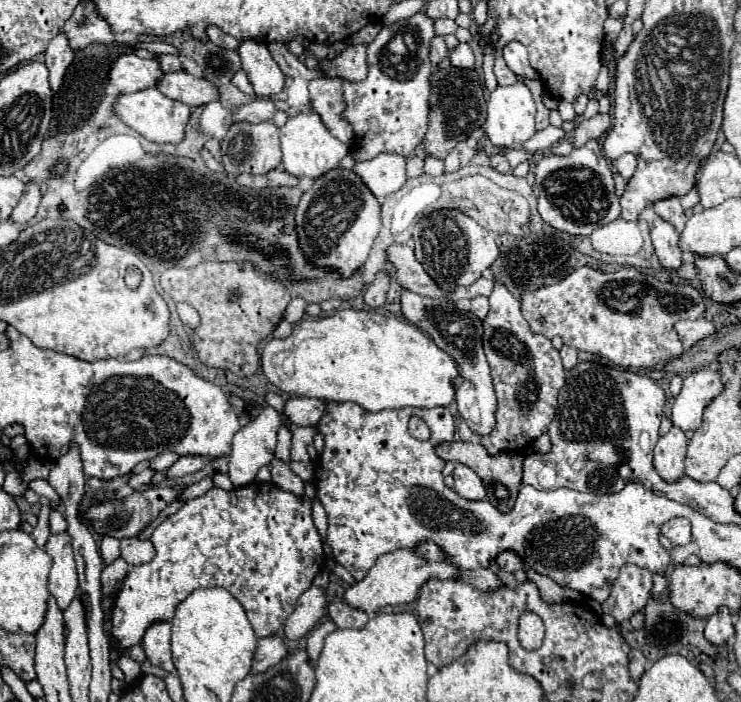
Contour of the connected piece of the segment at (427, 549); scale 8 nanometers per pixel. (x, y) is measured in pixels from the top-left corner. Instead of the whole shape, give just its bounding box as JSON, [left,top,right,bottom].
[344,541,460,613]

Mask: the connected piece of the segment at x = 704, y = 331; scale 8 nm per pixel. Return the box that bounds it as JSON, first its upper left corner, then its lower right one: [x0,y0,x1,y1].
[674,319,714,349]

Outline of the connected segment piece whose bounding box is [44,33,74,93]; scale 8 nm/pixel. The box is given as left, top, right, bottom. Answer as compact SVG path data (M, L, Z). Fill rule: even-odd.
M58 33L50 41L44 57L46 57L44 63L46 63L48 71L50 71L50 87L52 87L54 93L58 93L60 87L62 87L62 79L66 75L66 69L68 69L68 65L74 59L74 53L68 47L68 39L66 39L64 33Z

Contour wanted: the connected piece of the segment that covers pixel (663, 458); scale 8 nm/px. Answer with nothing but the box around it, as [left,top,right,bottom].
[654,427,688,481]

